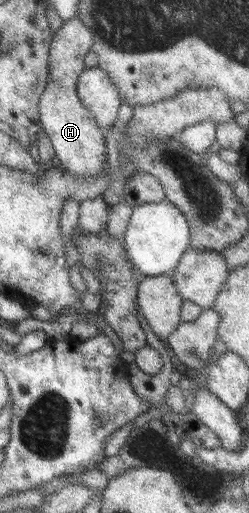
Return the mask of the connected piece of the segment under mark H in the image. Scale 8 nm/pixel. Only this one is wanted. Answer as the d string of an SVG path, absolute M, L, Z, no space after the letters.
M78 16L62 22L51 34L46 71L46 84L37 104L39 126L49 138L58 164L76 178L92 178L106 170L106 149L104 129L96 125L86 106L78 100L76 77L84 70L83 58L92 44L92 31L78 19Z

